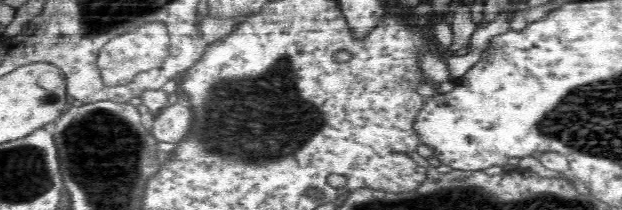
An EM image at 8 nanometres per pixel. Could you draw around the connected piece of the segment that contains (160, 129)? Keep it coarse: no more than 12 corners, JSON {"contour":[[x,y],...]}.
{"contour":[[182,97],[152,120],[157,142],[177,143],[190,134],[194,113]]}

